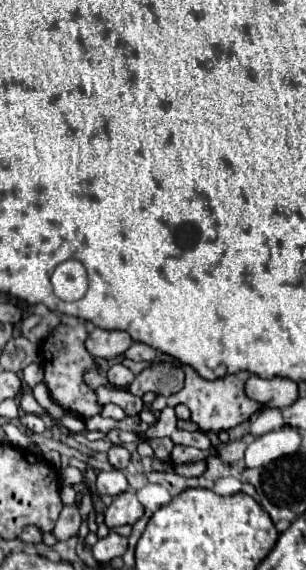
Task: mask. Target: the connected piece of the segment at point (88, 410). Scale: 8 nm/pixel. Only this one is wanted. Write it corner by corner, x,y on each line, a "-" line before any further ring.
80,323
78,327
68,327
68,325
58,325
52,335
42,343
42,369
44,369
44,383
48,387
48,393
54,403
64,407
66,411
80,413
80,417
88,419
94,415
102,413
102,405
96,399
96,391
90,389
84,381
84,373
90,369
98,369
94,363
92,355
86,351
84,341
86,341
86,327

